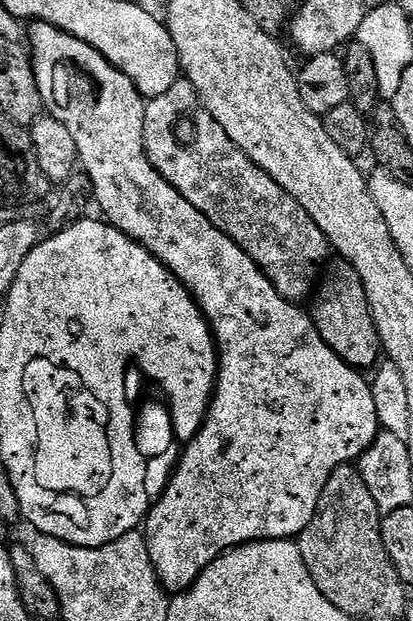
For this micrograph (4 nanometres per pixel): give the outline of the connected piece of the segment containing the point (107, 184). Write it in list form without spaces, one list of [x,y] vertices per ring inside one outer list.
[[[30,23],[27,28],[27,44],[31,49],[35,82],[41,91],[45,108],[48,115],[63,122],[63,126],[71,130],[71,138],[75,138],[77,143],[80,167],[94,183],[95,204],[97,208],[101,207],[100,215],[114,228],[131,237],[136,244],[146,248],[156,260],[163,262],[163,266],[167,266],[169,271],[189,289],[193,299],[204,312],[209,327],[213,329],[213,338],[217,341],[219,353],[217,387],[209,411],[205,414],[205,423],[201,425],[196,436],[184,445],[185,453],[182,454],[181,461],[178,462],[177,469],[174,470],[173,477],[165,488],[165,493],[158,500],[156,497],[155,503],[149,509],[149,515],[143,521],[147,550],[151,554],[151,562],[155,566],[162,588],[170,594],[186,592],[201,577],[201,572],[207,570],[207,566],[211,566],[211,562],[215,562],[223,553],[230,552],[233,548],[258,540],[293,540],[301,535],[303,529],[313,520],[319,498],[333,471],[341,464],[353,464],[360,460],[381,431],[372,385],[368,379],[365,381],[361,377],[364,375],[358,369],[351,367],[343,358],[339,358],[339,354],[335,354],[335,350],[331,350],[331,346],[323,342],[319,330],[313,325],[312,315],[306,309],[305,312],[301,309],[304,307],[298,306],[292,300],[283,299],[279,290],[275,290],[275,286],[265,277],[257,263],[231,237],[223,234],[223,230],[219,230],[204,214],[195,210],[195,206],[191,206],[191,202],[187,202],[187,198],[183,198],[183,194],[179,194],[179,190],[175,190],[175,186],[171,186],[171,182],[167,182],[167,178],[163,178],[159,170],[155,170],[145,149],[147,100],[133,85],[131,78],[127,78],[127,74],[123,74],[115,65],[107,62],[107,58],[103,58],[99,50],[87,46],[87,42],[50,24]]]

